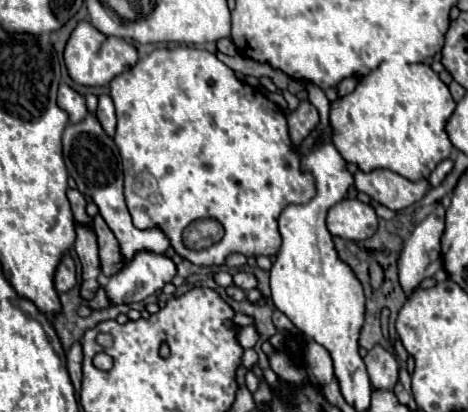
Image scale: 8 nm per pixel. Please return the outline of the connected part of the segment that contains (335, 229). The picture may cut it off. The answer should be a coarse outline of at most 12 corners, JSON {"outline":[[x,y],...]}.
{"outline":[[359,199],[329,209],[331,235],[361,241],[377,231],[377,215]]}

